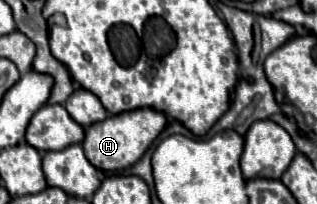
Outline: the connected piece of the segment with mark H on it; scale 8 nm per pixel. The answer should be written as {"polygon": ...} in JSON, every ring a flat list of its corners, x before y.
{"polygon":[[151,107,109,115,105,121,93,123,85,129,85,141,83,141,85,157,89,159,91,165,95,165,101,171,111,171,111,173,123,171,141,159,141,155,147,151,147,147,163,131,165,123,167,123,165,113,151,109]]}

